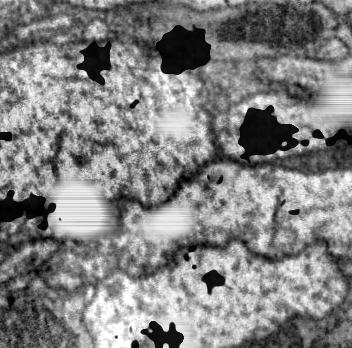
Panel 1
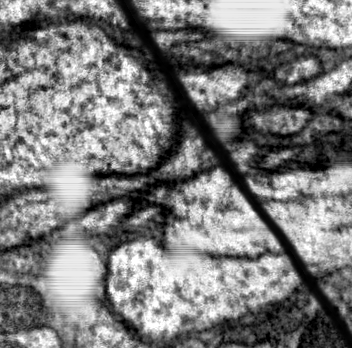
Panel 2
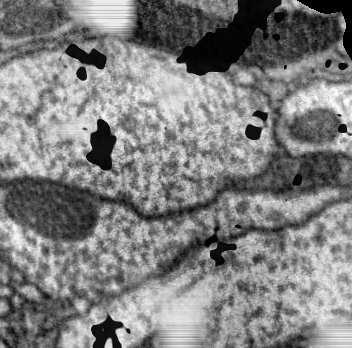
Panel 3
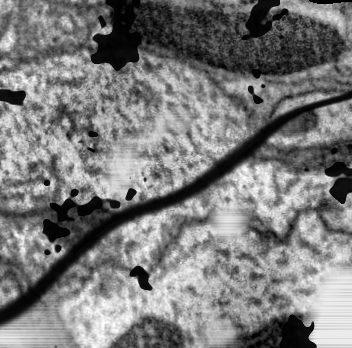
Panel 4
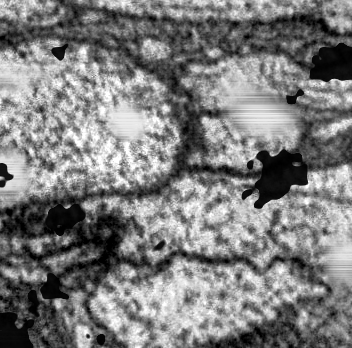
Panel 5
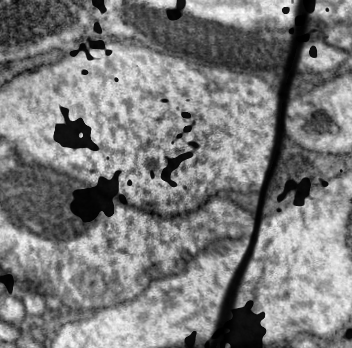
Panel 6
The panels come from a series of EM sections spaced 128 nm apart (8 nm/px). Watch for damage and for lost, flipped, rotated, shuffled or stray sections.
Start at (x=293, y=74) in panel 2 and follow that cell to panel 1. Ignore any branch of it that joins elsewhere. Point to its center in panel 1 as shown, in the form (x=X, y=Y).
(x=334, y=50)

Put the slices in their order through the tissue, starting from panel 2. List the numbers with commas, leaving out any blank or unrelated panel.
2, 5, 1, 4, 3, 6

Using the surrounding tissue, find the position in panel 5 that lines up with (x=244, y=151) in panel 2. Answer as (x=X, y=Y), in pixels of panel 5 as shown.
(x=261, y=140)

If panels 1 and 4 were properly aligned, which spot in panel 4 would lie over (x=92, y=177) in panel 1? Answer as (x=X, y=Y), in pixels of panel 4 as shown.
(x=101, y=191)

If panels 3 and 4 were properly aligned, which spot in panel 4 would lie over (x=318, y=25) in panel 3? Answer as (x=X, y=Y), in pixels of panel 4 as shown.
(x=328, y=40)

